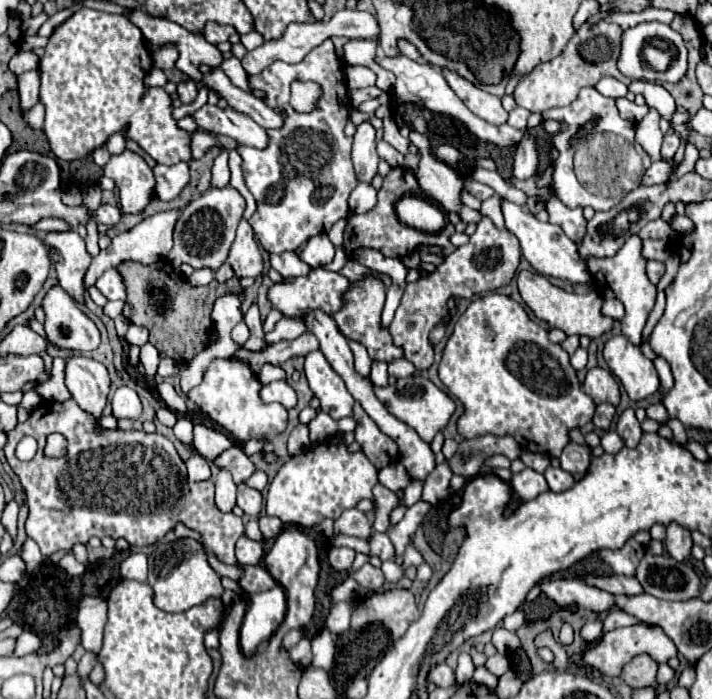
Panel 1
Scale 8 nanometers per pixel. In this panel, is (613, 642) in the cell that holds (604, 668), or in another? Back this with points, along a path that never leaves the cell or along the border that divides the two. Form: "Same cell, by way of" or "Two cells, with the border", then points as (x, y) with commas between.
Same cell, by way of (609, 655)

